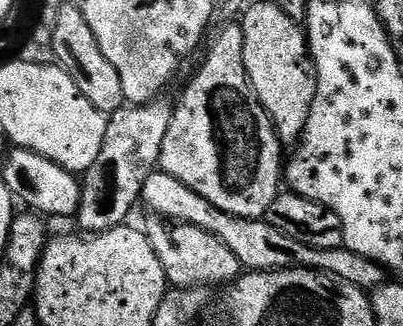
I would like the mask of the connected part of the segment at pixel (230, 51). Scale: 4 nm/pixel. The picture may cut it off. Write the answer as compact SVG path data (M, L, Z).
M226 23L221 26L222 30L214 37L214 42L210 45L210 50L206 53L206 58L202 61L202 66L198 69L198 74L190 81L190 86L182 93L182 98L176 101L174 105L174 118L168 127L168 135L164 135L164 147L160 151L160 159L158 164L161 172L172 175L184 183L184 187L192 187L192 191L196 191L196 195L202 195L208 203L212 203L212 207L216 207L220 211L226 211L228 215L236 215L237 217L256 217L265 218L268 207L272 207L272 203L279 195L284 185L284 153L282 157L283 142L278 139L278 132L274 130L274 124L271 123L270 117L264 111L262 104L254 97L254 91L250 87L250 80L244 71L244 37L241 24Z

